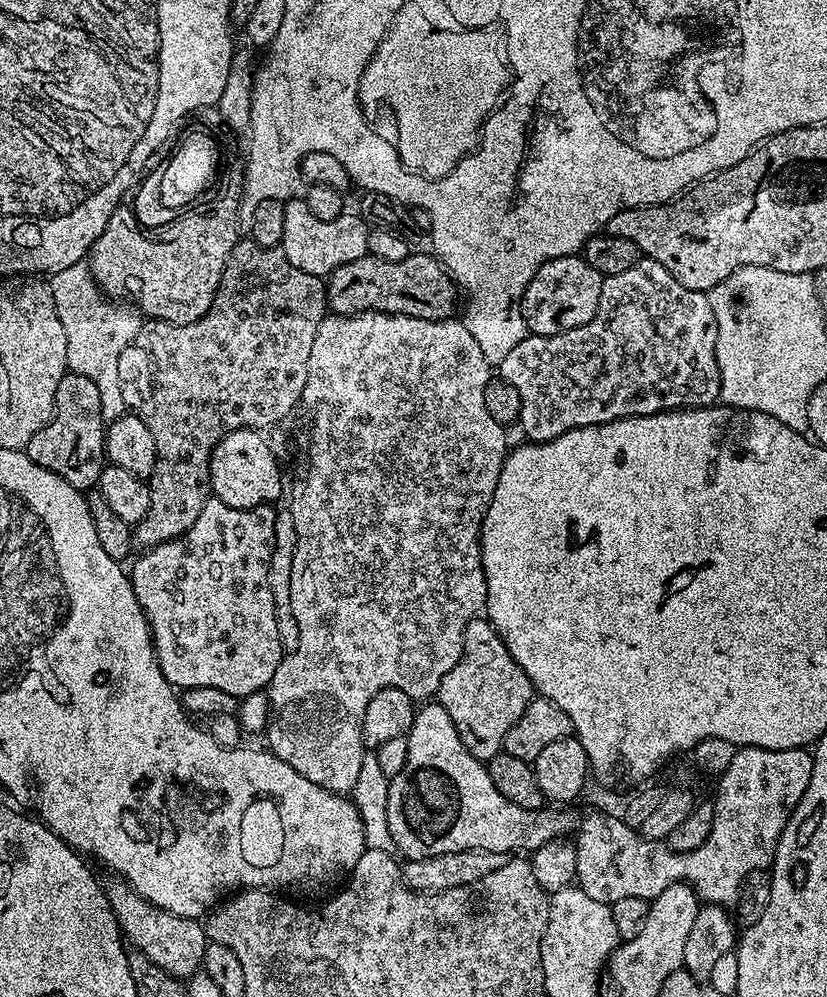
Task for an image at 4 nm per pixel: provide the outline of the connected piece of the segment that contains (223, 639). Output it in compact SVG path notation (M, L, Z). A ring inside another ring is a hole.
M210 498L206 506L202 506L202 514L198 514L198 522L186 530L178 538L170 542L160 544L156 548L149 548L143 554L135 557L136 565L130 568L132 589L142 606L145 618L148 619L148 627L152 629L152 645L156 651L156 661L162 670L162 674L177 690L185 688L197 688L198 686L214 686L214 690L226 690L226 694L243 698L251 694L267 689L274 678L274 670L278 670L282 649L280 635L278 634L278 622L276 621L276 607L274 606L274 594L270 590L270 558L272 557L272 543L274 542L274 522L277 509L272 506L259 508L235 508L226 506L226 502Z

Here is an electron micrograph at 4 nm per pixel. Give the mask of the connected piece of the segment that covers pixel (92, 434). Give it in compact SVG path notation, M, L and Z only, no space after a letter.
M65 372L58 382L56 405L50 422L30 438L26 449L35 464L58 474L70 486L81 490L92 490L99 485L100 475L106 466L104 433L106 421L102 414L102 398L98 398L98 386L82 374Z

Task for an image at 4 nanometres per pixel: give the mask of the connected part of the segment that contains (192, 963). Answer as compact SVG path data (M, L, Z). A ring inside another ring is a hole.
M112 878L109 884L105 883L103 890L112 907L112 913L116 916L123 939L131 947L142 950L142 954L146 954L146 958L150 958L154 966L166 970L166 974L171 976L187 978L201 971L206 946L210 941L199 919L170 914L154 906L119 878Z

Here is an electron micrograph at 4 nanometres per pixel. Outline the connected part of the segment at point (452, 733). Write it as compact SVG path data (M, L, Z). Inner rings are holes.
M428 702L417 711L408 731L410 754L401 773L388 781L388 805L386 814L390 822L390 834L395 851L408 860L425 860L438 854L461 852L464 848L477 848L487 852L506 852L520 854L523 848L535 850L554 839L567 837L568 831L576 824L572 810L548 812L547 807L526 810L498 794L498 786L490 782L487 767L466 750L450 714L446 714L439 702Z

